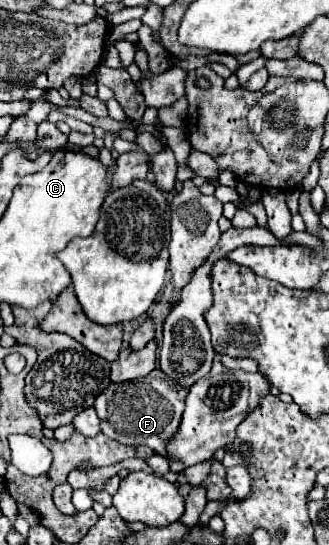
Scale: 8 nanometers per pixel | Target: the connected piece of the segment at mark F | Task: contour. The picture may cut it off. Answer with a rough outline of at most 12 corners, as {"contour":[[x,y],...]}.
{"contour":[[155,369],[97,399],[101,433],[167,457],[187,389]]}

